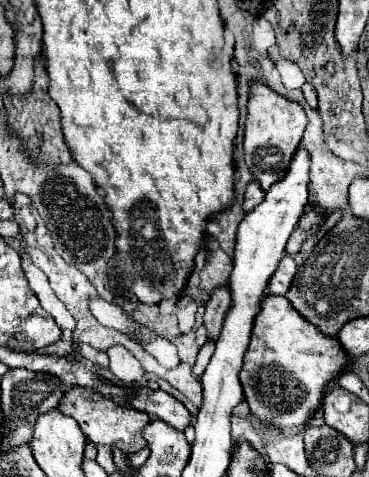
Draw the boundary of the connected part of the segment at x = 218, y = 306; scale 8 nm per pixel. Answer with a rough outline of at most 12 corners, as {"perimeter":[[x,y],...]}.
{"perimeter":[[230,286],[212,290],[204,326],[218,338],[228,310]]}

